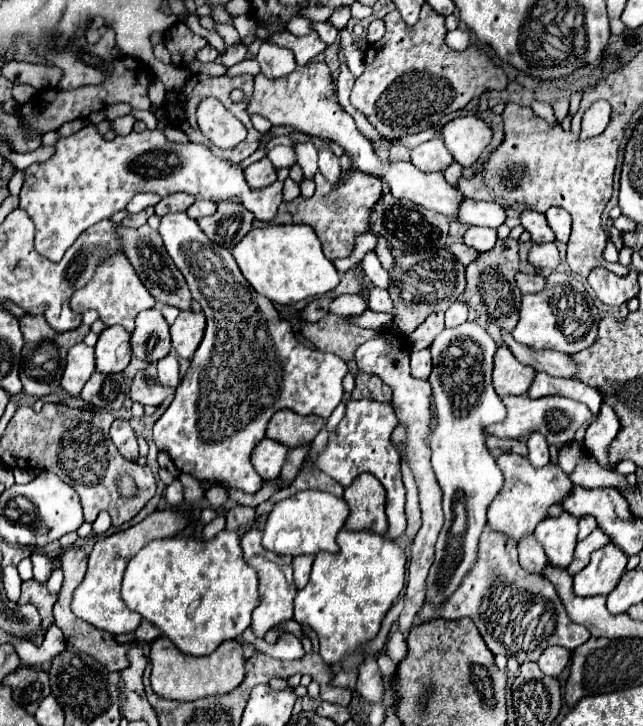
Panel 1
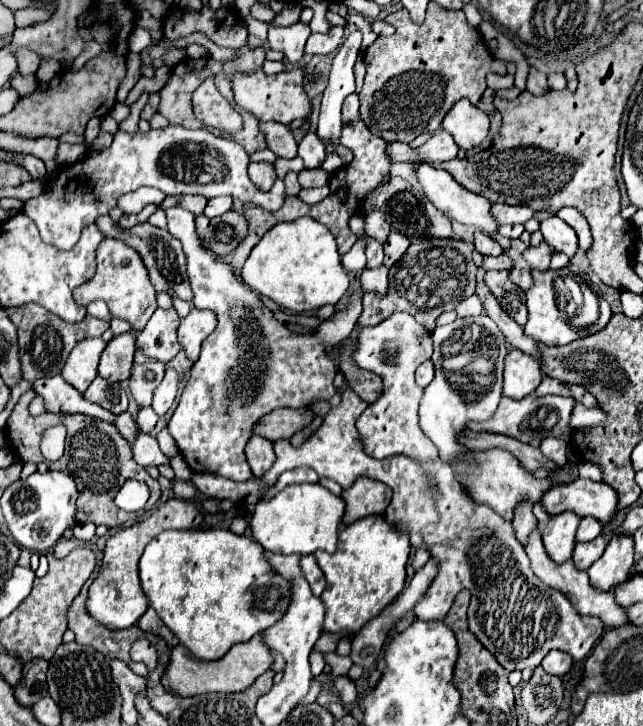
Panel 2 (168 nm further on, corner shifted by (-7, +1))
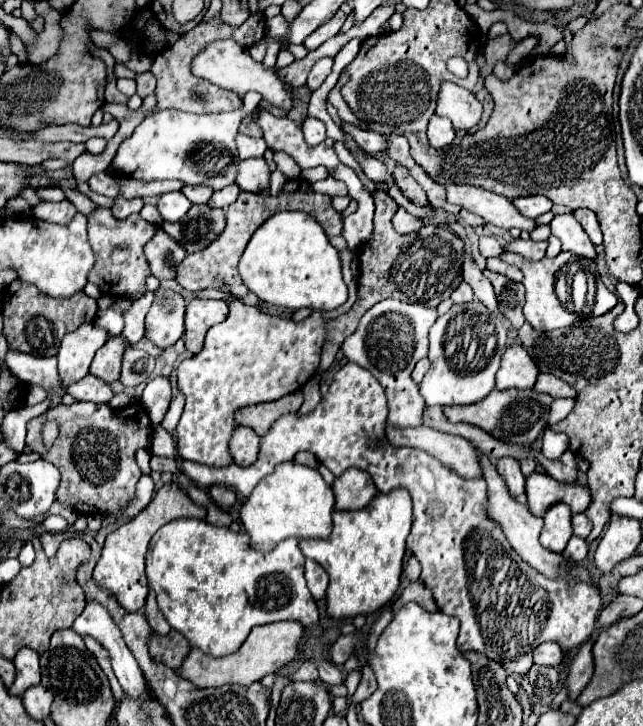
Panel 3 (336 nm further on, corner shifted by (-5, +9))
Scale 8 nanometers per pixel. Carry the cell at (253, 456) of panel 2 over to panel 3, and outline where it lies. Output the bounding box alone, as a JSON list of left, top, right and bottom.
[229,425,259,467]

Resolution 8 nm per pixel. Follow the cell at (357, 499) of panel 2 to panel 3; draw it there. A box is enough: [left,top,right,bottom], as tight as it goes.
[331,469,377,511]

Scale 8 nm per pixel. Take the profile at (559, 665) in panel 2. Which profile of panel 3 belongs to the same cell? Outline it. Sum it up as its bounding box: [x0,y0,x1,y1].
[533,643,563,665]

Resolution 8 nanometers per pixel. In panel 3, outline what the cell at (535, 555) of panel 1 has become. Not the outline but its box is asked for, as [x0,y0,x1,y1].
[497,457,525,497]

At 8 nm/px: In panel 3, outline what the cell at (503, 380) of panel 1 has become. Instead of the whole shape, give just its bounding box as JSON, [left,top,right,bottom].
[495,345,539,389]

